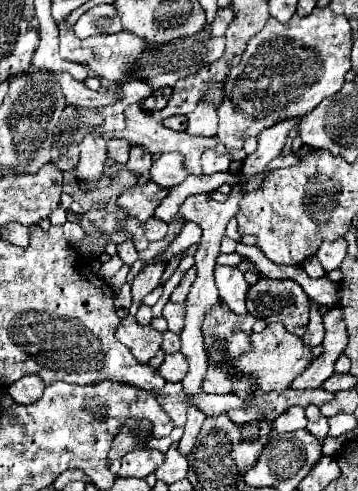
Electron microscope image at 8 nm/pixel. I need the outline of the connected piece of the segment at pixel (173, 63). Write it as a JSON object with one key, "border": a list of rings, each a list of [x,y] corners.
{"border":[[[59,22],[59,34],[61,34],[61,56],[65,60],[83,62],[93,72],[97,72],[97,76],[111,82],[123,82],[129,76],[135,76],[149,82],[153,88],[173,86],[177,80],[197,74],[201,68],[205,68],[205,64],[213,64],[225,52],[225,36],[219,36],[219,38],[209,36],[207,28],[197,32],[197,36],[171,40],[169,44],[163,44],[153,50],[147,46],[143,38],[133,36],[131,32],[101,34],[101,36],[91,36],[81,40],[73,34],[73,28],[69,28],[65,22]]]}

